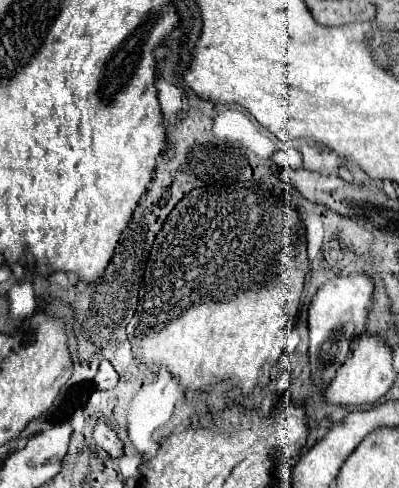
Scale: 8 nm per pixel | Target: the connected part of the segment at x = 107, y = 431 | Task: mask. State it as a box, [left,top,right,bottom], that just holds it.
[93,420,123,458]

